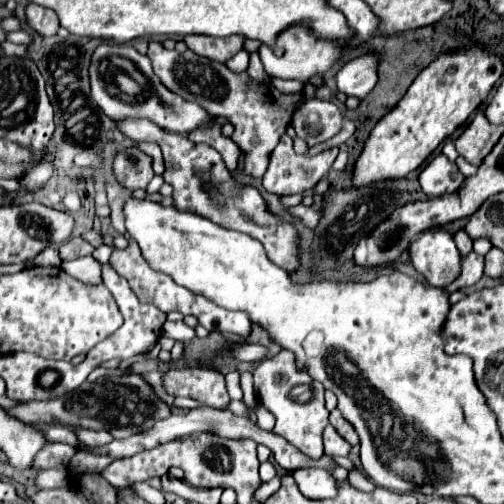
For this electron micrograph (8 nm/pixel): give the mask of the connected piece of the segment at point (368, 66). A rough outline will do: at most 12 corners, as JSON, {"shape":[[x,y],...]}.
{"shape":[[372,52],[344,64],[338,92],[364,100],[378,80]]}

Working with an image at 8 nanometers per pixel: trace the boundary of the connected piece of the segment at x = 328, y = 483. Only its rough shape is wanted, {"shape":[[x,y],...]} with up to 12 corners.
{"shape":[[320,468],[292,476],[306,498],[334,498],[336,480]]}

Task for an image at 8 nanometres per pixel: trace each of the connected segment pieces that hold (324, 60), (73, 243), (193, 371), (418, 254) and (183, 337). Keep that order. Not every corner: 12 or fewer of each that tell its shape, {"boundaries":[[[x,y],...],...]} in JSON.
{"boundaries":[[[292,26],[278,44],[258,54],[274,78],[306,82],[324,74],[342,54],[334,42],[316,40]],[[82,238],[60,246],[62,260],[90,256],[94,248]],[[174,368],[162,380],[170,396],[200,406],[230,402],[212,368]],[[444,228],[422,232],[410,260],[436,288],[460,276],[460,252]],[[166,322],[162,336],[186,342],[196,334],[184,322]]]}

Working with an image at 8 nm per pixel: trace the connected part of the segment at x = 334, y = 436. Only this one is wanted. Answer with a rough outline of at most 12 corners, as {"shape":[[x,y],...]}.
{"shape":[[332,426],[324,430],[324,454],[348,456],[350,444]]}

